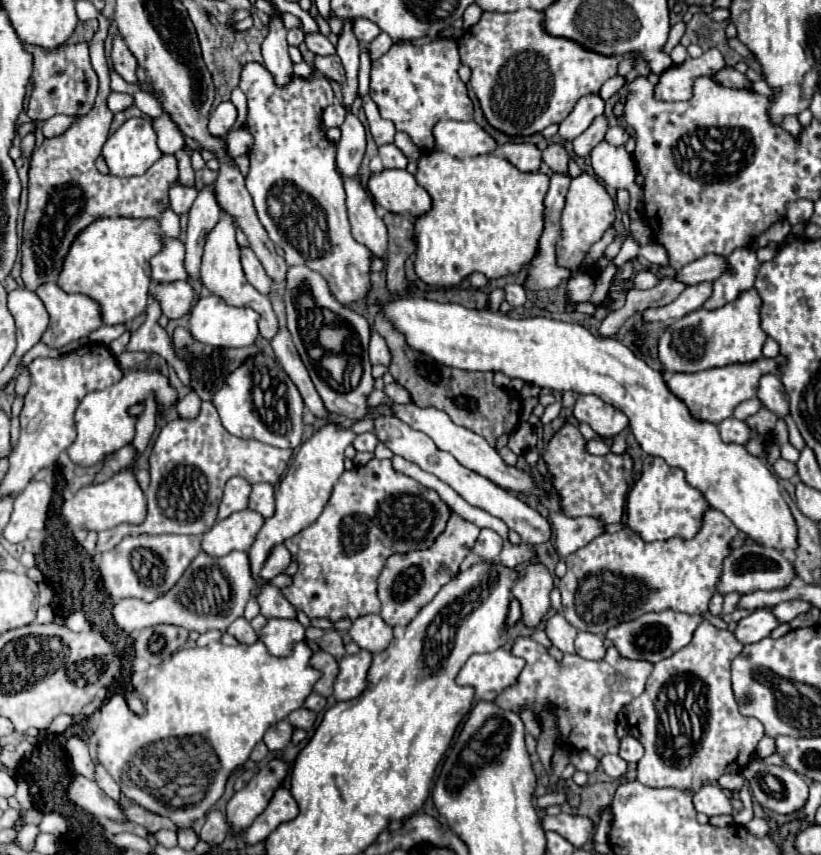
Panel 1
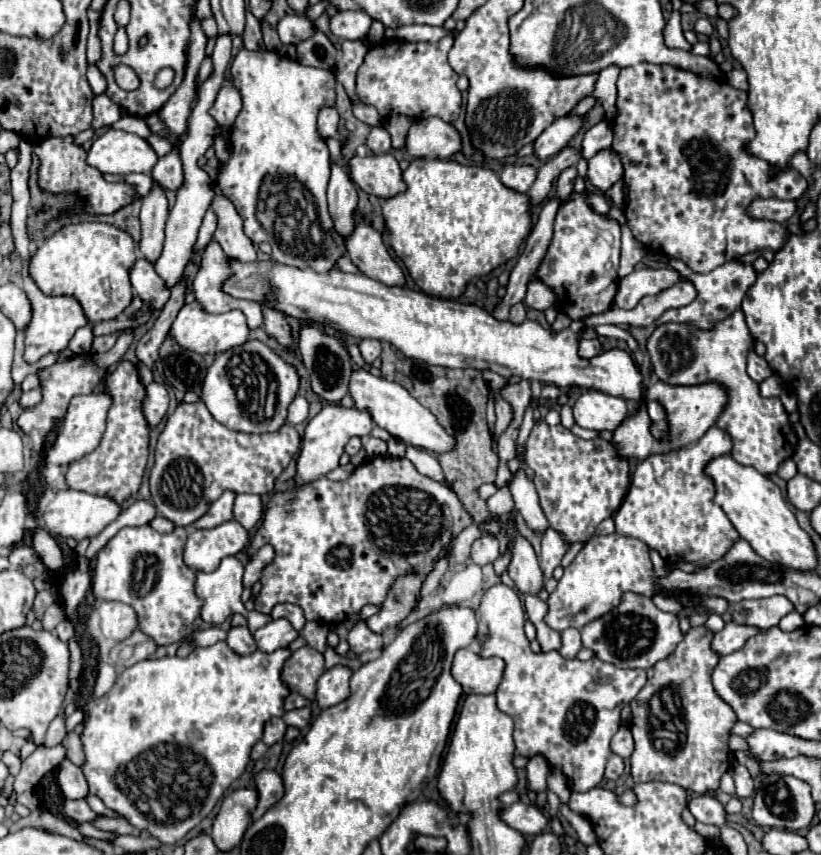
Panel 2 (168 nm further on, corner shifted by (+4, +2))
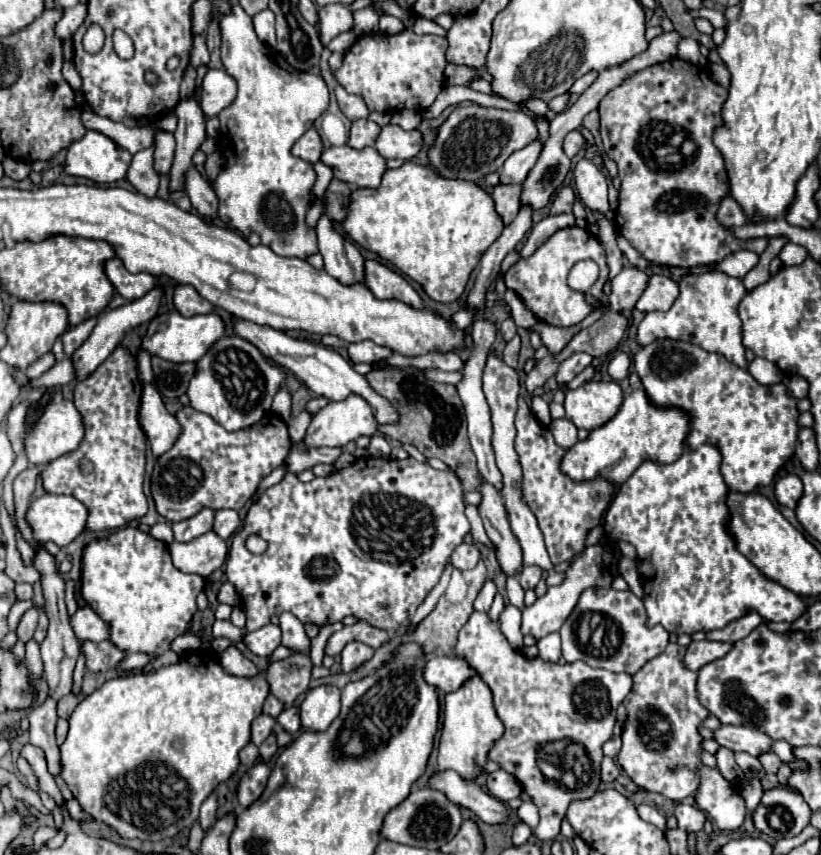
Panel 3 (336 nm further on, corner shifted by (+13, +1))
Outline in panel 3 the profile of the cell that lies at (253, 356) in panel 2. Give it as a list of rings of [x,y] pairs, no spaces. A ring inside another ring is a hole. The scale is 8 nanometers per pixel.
[[[237,335],[221,337],[203,359],[189,383],[191,407],[211,415],[223,429],[239,431],[259,423],[271,409],[273,397],[285,381],[285,371],[261,355],[261,351]]]

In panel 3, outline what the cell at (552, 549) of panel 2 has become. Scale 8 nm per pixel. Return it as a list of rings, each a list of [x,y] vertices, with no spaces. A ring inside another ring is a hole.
[[[525,565],[519,575],[519,583],[527,591],[527,589],[533,589],[541,581],[541,577],[543,577],[543,571],[537,569],[537,565]]]

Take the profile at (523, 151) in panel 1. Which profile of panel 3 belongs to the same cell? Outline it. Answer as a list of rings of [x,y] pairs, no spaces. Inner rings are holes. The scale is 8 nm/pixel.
[[[495,185],[493,187],[495,209],[503,217],[505,225],[509,225],[519,211],[519,205],[521,205],[519,195],[521,195],[521,185]]]

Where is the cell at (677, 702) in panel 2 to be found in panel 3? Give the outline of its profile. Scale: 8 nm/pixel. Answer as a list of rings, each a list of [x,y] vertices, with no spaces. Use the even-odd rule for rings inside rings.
[[[669,643],[661,655],[633,675],[633,689],[623,701],[627,721],[623,727],[623,747],[617,755],[619,765],[633,783],[675,801],[691,797],[701,783],[697,777],[697,769],[703,765],[699,757],[703,751],[699,729],[711,717],[697,697],[697,673],[685,669],[685,649],[679,643]]]

